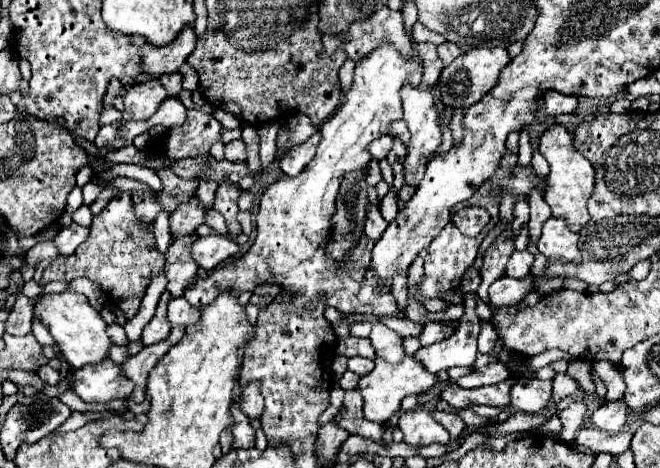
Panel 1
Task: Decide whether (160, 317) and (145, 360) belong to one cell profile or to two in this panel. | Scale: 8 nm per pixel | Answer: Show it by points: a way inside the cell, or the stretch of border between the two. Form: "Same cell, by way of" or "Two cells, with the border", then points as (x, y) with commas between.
Two cells, with the border (144, 347), (155, 345), (159, 342), (162, 342), (163, 340), (166, 340), (170, 336), (172, 326)

